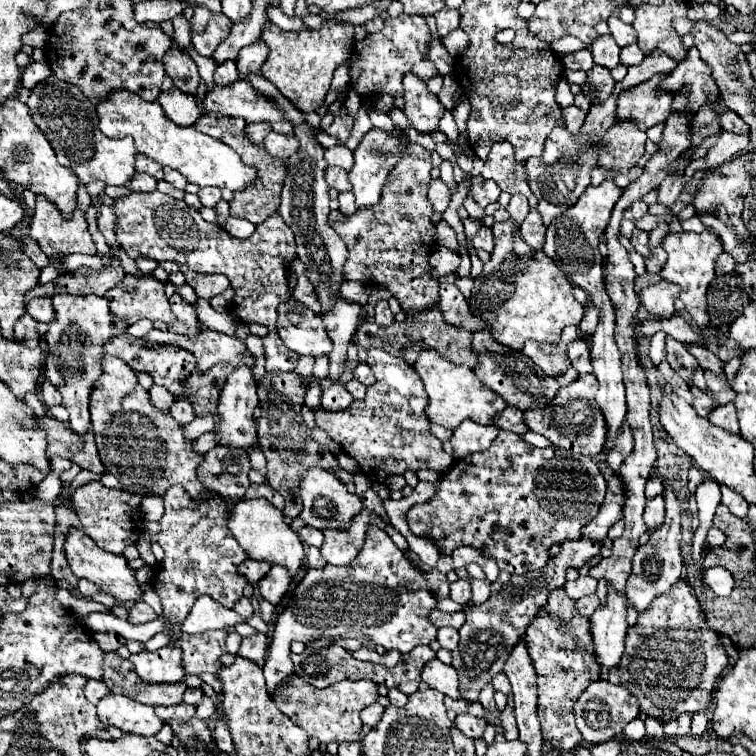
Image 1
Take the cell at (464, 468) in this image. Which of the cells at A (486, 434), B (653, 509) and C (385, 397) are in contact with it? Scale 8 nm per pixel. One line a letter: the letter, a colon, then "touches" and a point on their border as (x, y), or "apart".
A: touches (480, 450)
B: apart
C: touches (450, 466)

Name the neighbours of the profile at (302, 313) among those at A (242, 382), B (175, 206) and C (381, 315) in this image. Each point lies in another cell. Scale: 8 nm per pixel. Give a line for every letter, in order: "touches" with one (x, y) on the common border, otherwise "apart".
A: apart
B: touches (276, 311)
C: apart

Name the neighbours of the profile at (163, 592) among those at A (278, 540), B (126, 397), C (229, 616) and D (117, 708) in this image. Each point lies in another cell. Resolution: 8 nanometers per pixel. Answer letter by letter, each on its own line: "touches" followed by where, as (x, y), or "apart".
A: touches (233, 534)
B: touches (188, 493)
C: touches (220, 603)
D: apart

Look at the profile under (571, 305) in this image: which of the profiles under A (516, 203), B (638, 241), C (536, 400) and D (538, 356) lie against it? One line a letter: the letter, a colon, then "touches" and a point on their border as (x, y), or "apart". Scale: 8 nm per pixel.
A: touches (514, 224)
B: apart
C: touches (500, 342)
D: touches (548, 342)

